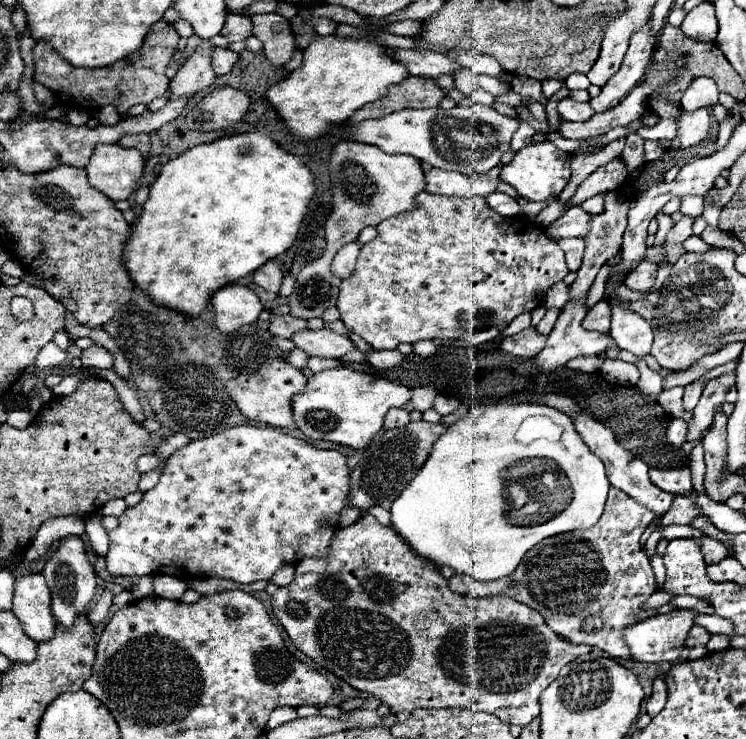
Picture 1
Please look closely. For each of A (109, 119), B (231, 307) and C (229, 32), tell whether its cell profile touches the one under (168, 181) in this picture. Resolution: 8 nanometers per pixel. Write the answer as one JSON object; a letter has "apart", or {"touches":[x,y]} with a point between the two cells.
{"A":"apart","B":{"touches":[219,289]},"C":"apart"}

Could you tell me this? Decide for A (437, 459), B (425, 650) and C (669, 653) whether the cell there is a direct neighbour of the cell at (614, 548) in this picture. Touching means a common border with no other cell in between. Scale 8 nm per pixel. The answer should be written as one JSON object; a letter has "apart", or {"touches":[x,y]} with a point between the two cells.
{"A":{"touches":[535,545]},"B":{"touches":[522,603]},"C":{"touches":[624,640]}}

